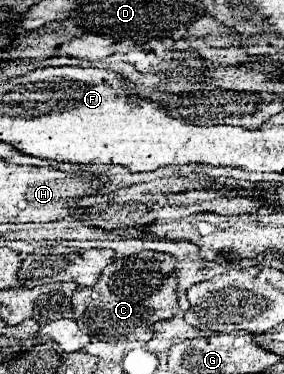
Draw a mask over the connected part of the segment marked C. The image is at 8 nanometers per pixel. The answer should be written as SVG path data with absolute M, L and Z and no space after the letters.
M142 251L126 259L114 259L96 281L94 289L76 289L72 295L72 319L98 341L144 341L152 339L154 323L178 309L176 301L176 259L166 253Z

